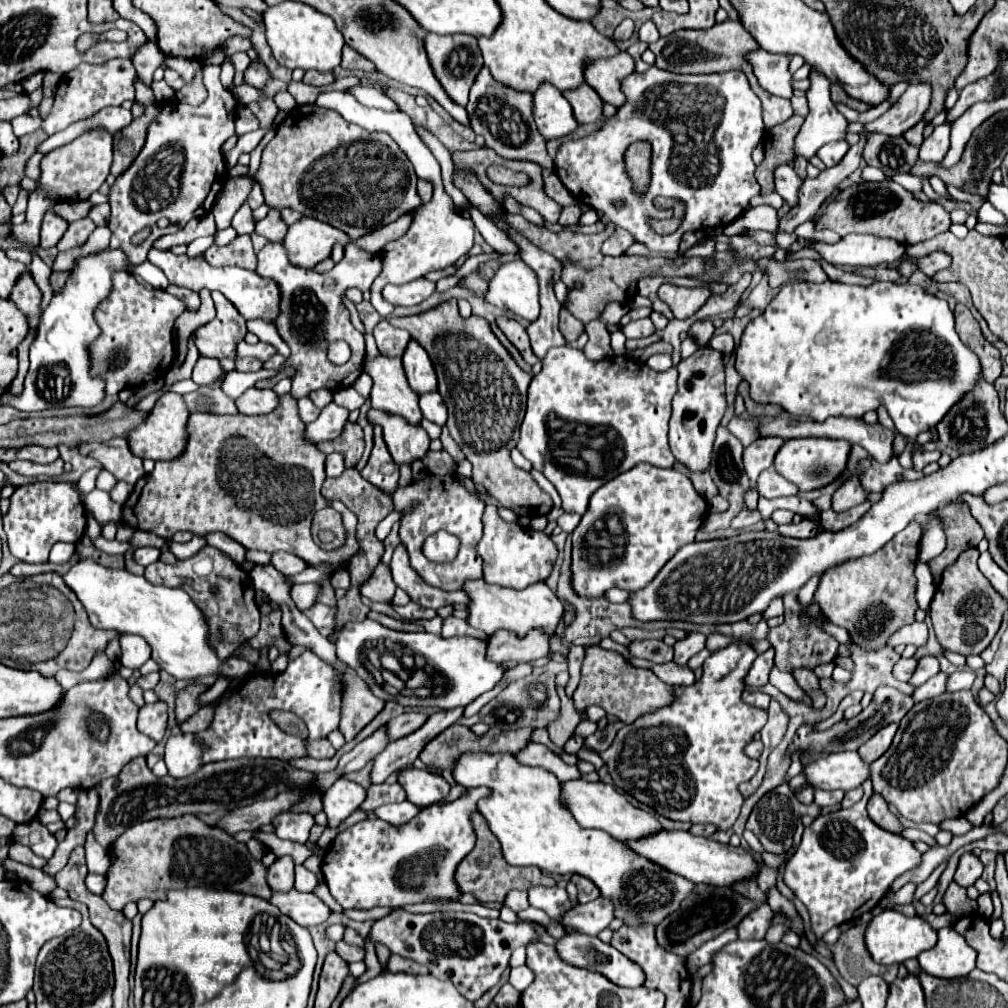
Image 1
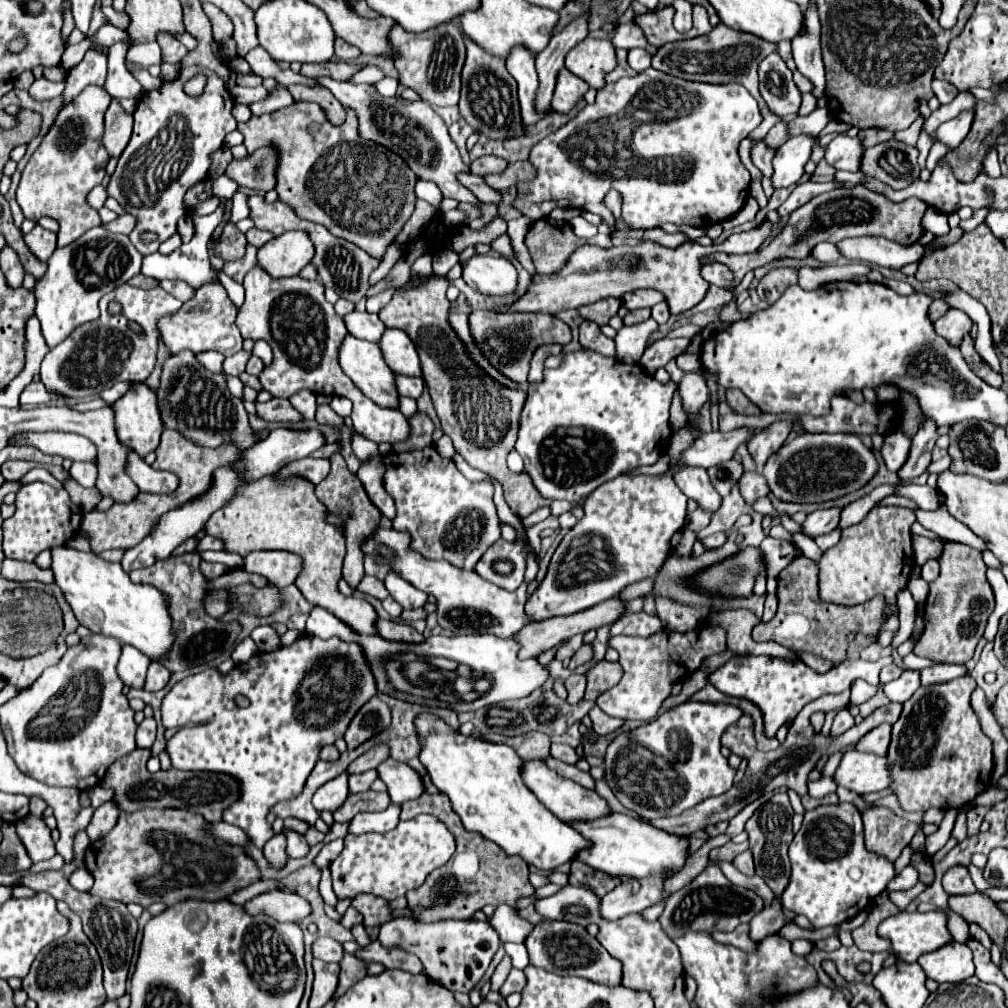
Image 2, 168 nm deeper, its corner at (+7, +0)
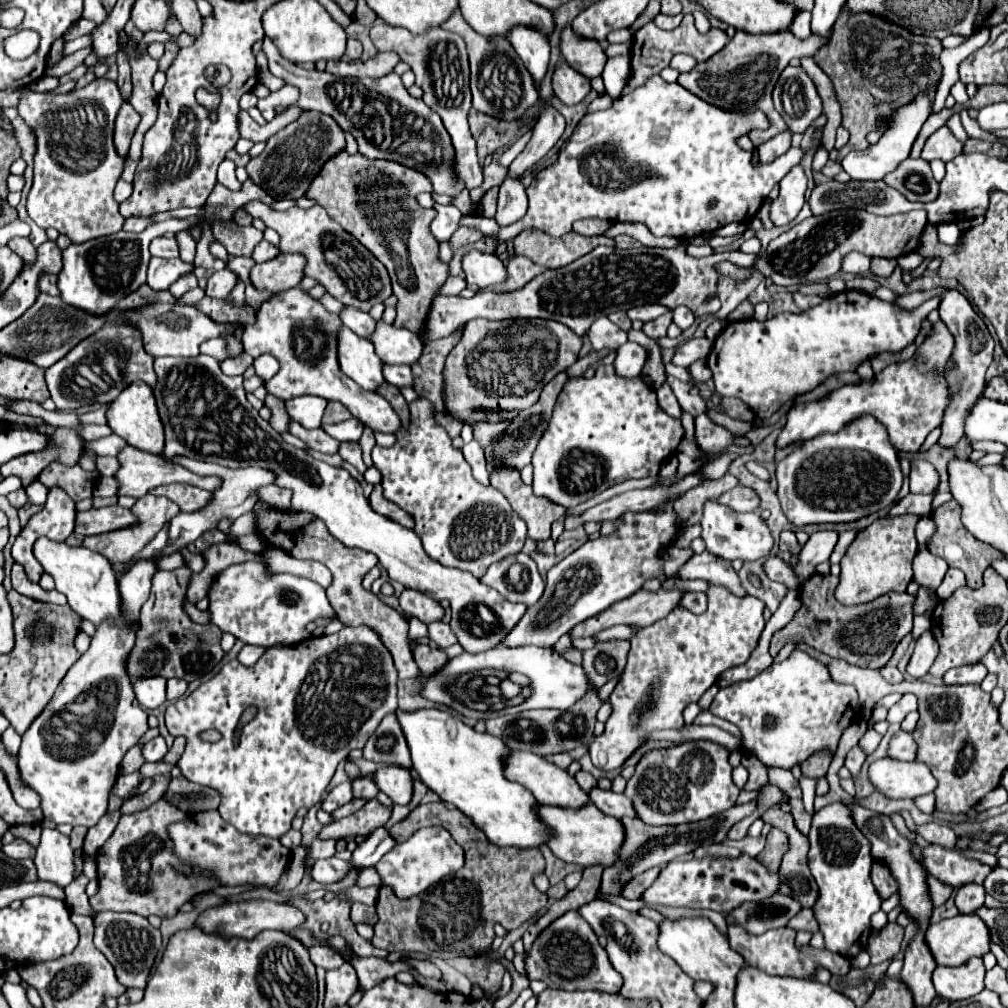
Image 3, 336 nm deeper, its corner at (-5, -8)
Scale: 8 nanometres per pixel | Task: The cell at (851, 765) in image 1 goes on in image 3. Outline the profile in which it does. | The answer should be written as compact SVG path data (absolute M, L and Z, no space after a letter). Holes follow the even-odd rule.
M877 759L869 765L869 781L889 799L913 799L935 789L935 777L923 763Z

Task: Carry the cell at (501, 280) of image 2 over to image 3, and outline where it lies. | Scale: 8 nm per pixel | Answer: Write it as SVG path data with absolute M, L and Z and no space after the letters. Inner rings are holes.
M471 251L463 257L463 271L467 275L467 283L477 285L479 289L501 285L509 279L505 265L495 255L481 251Z

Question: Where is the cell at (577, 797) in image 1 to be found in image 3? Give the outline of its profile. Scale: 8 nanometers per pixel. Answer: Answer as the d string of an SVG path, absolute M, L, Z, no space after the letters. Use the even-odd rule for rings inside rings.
M511 751L509 759L507 759L505 775L507 775L507 779L521 783L525 789L529 789L533 793L533 797L537 799L537 803L541 803L541 805L555 805L555 807L563 807L563 809L581 809L591 803L589 795L579 787L579 783L575 781L573 775L569 775L565 769L545 761L543 757L539 757L535 753Z

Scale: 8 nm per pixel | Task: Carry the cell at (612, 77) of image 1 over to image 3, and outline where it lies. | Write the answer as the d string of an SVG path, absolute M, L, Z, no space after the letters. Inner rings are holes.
M567 27L567 31L563 31L561 35L561 53L563 59L587 79L601 77L603 67L607 63L607 55L601 49L601 45L597 41L579 39L571 31L571 27Z

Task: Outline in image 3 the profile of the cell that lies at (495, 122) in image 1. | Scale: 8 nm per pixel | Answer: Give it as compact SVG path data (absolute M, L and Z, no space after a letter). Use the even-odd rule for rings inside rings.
M461 11L451 15L447 23L443 23L445 31L459 33L463 35L469 51L469 61L471 61L471 93L473 93L473 109L479 113L485 113L495 119L503 121L517 121L525 115L525 111L537 103L539 95L535 89L535 83L529 75L529 71L523 67L523 61L511 47L511 43L503 37L483 37L475 33L467 21L461 17Z

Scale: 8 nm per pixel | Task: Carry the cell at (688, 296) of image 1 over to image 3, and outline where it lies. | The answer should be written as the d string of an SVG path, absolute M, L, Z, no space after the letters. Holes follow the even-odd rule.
M679 243L673 249L653 249L643 245L633 249L598 246L561 269L537 275L523 289L513 293L481 291L475 293L475 297L471 299L439 295L431 305L431 315L427 319L427 335L423 335L423 339L433 341L445 337L463 323L477 317L485 317L491 321L531 317L553 319L567 325L581 337L595 319L621 309L627 311L629 305L635 307L645 303L661 303L671 309L685 305L695 311L695 317L714 315L721 308L721 302L717 298L717 275L713 271L713 265L725 259L737 263L739 267L751 267L755 263L753 253L743 253L739 249L695 259L687 255L687 243ZM610 254L611 259L602 259Z

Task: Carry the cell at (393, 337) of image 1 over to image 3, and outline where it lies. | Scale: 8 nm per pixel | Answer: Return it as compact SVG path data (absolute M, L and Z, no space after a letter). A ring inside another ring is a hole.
M345 307L345 311L341 313L341 321L345 327L349 327L353 333L365 339L371 339L371 335L375 333L375 325L377 325L369 313L359 311L355 307Z

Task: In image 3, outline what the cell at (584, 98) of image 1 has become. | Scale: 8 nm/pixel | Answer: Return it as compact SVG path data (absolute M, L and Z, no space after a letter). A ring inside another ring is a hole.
M559 61L553 73L553 91L565 105L577 105L591 91L591 81L571 69L565 61Z

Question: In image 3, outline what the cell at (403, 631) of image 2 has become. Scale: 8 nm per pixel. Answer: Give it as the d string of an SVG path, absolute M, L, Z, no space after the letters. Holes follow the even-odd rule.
M413 643L411 649L415 651L415 663L419 665L421 671L427 673L435 673L439 667L443 667L443 663L447 663L447 655L443 649L437 647L429 647L429 645L421 645L421 643Z

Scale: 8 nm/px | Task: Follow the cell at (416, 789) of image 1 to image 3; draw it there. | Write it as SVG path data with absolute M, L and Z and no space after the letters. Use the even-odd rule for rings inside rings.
M391 765L391 767L379 767L373 773L373 779L379 787L379 791L383 791L393 803L397 805L407 805L413 797L413 777L409 769L403 769L399 765Z

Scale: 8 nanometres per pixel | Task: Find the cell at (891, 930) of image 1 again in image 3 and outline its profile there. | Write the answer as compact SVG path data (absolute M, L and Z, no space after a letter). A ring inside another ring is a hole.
M975 913L955 915L931 923L925 943L937 965L961 965L989 951L989 931Z

